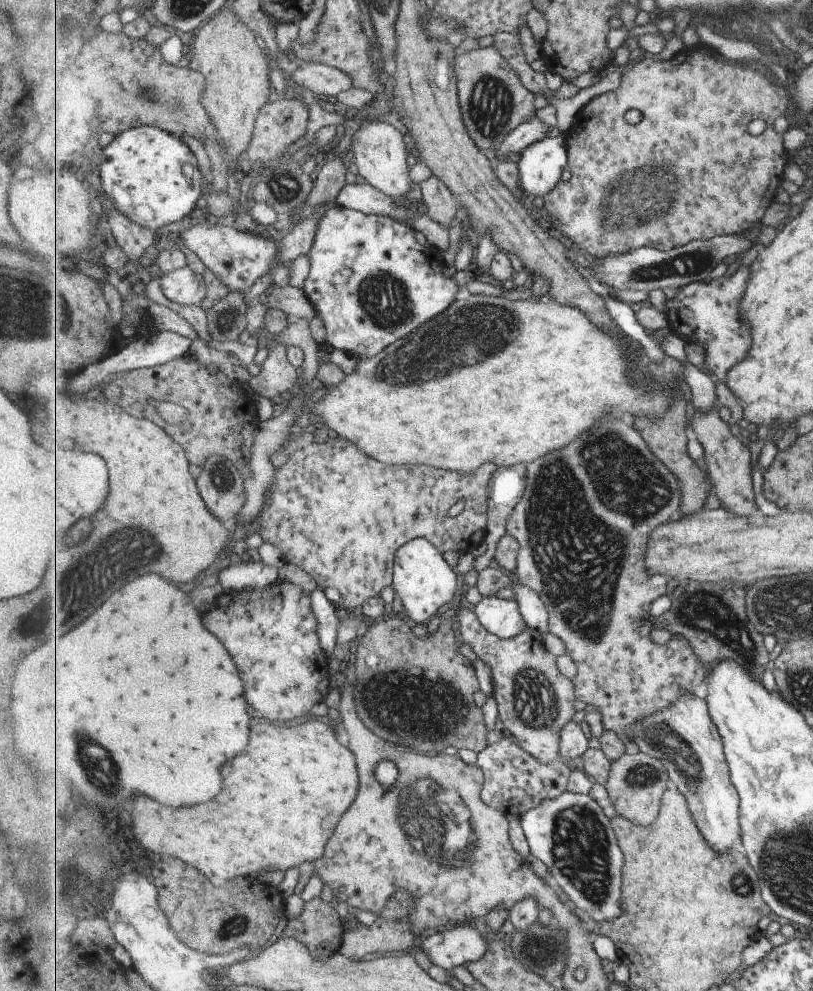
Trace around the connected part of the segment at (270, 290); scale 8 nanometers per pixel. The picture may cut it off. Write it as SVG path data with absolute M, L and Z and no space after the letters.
M272 284L262 294L265 306L268 309L279 309L286 312L291 318L305 318L311 320L318 312L309 297L300 286L281 288Z

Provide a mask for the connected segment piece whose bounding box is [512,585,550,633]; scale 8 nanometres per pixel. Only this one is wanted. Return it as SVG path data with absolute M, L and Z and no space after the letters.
M513 586L515 598L519 602L519 610L529 627L540 630L542 633L550 632L550 614L545 602L535 590L524 586Z

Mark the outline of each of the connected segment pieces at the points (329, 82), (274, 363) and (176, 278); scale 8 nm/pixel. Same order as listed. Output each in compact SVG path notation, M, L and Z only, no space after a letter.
M300 62L300 65L298 70L291 73L288 81L310 89L314 95L337 96L343 90L355 88L353 78L339 68L310 62Z
M270 344L269 360L263 362L257 375L252 376L248 386L259 396L275 398L293 390L299 374L287 358L288 347L283 344Z
M191 266L163 273L160 286L163 297L178 304L199 305L207 296L203 276L197 274Z

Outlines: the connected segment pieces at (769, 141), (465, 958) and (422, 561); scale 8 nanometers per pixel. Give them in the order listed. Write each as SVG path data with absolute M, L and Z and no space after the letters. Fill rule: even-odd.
M687 48L685 52L691 54L681 54L671 60L657 60L652 55L643 55L641 59L633 63L631 69L623 75L621 86L617 90L606 92L596 96L591 102L588 102L575 118L575 124L568 130L565 135L569 152L568 170L571 177L568 181L558 184L548 196L543 198L544 207L549 214L549 220L553 220L553 226L563 235L574 241L575 246L584 247L594 258L605 260L609 256L617 254L627 254L637 248L655 247L662 251L669 251L683 244L689 244L696 240L711 240L716 236L735 236L748 232L763 220L767 208L774 202L775 187L777 183L783 180L785 166L789 162L789 152L786 150L784 143L784 133L775 130L775 120L779 116L786 116L791 111L791 104L787 98L787 91L783 86L771 84L769 68L749 62L747 66L737 66L727 62L725 58L713 58L713 54L705 48ZM627 110L639 110L643 112L643 120L637 126L631 126L625 120ZM755 118L767 120L769 128L761 136L749 134L749 122Z
M457 926L428 932L419 948L432 964L450 971L468 962L483 960L489 945L473 927Z
M417 538L405 544L396 554L394 562L394 590L400 597L405 611L416 623L425 625L437 615L443 604L455 606L455 592L459 586L457 574L451 570L441 551L431 540Z

